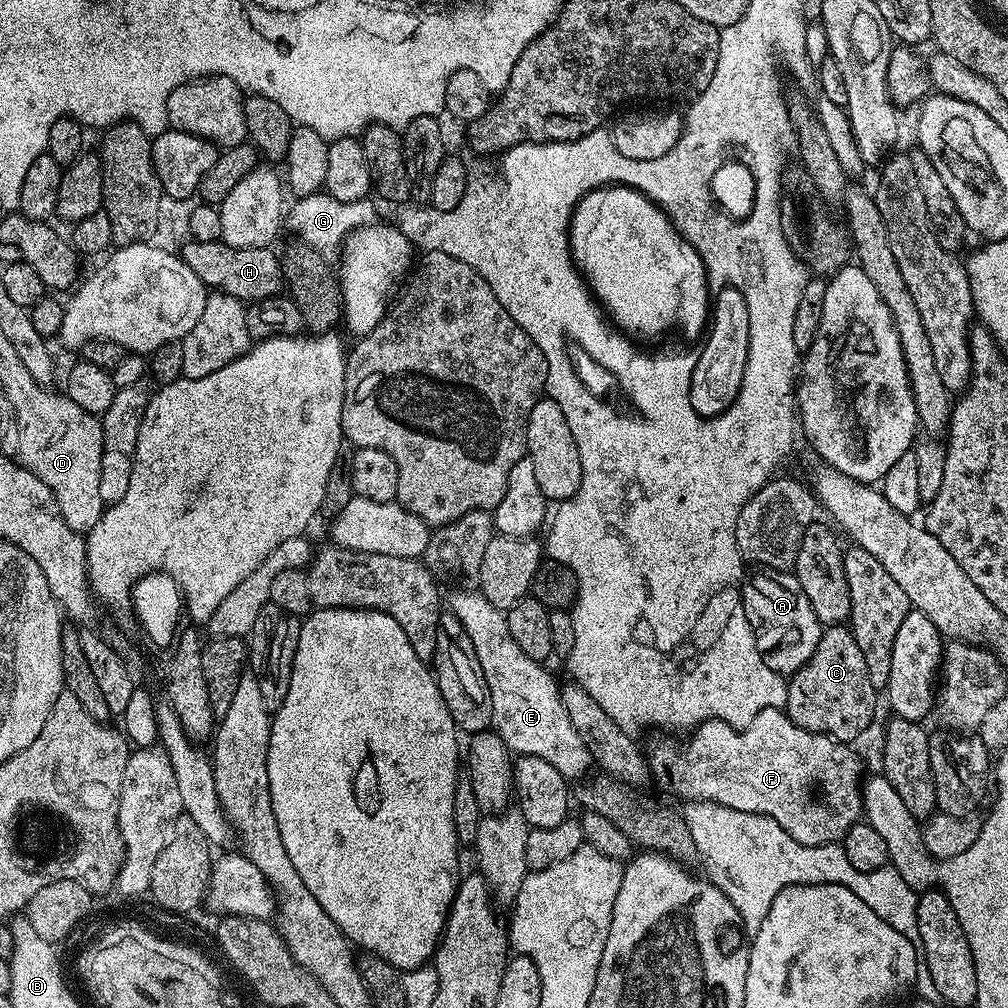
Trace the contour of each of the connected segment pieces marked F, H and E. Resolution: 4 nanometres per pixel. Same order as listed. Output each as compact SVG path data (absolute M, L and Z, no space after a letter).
M767 708L762 710L762 714L758 714L758 718L754 718L754 722L750 722L745 728L735 728L721 720L707 720L702 722L698 727L691 729L688 744L684 744L679 748L678 745L672 744L668 740L660 740L653 746L652 752L647 753L649 764L652 766L652 775L655 783L661 784L664 788L669 788L676 796L681 796L681 801L691 802L694 800L709 800L715 804L722 806L730 806L730 810L742 810L743 812L753 812L754 814L762 814L774 818L774 822L778 822L778 826L782 826L782 830L786 830L786 834L790 834L790 838L794 838L794 842L802 842L806 846L818 846L819 844L830 844L833 842L843 841L845 834L850 830L850 826L861 823L864 815L863 794L861 792L862 775L860 776L860 756L847 743L838 741L832 736L823 736L817 732L806 730L802 726L798 726L788 716L787 711L779 708Z
M189 239L182 251L182 259L194 274L203 282L205 288L225 292L245 302L264 300L267 296L281 295L285 287L284 271L280 269L280 256L266 248L235 248L218 239L214 242L198 242Z
M456 590L452 597L447 597L446 604L450 609L451 615L460 619L460 625L464 627L464 633L470 638L470 642L474 646L474 654L478 658L478 662L482 666L482 674L486 678L486 686L490 690L490 702L492 703L492 728L502 738L502 742L506 742L509 752L516 756L537 756L538 758L546 758L546 762L550 762L550 766L554 766L554 770L558 770L558 774L562 774L564 779L569 782L579 781L581 778L587 777L593 771L592 755L590 750L586 750L586 742L582 742L578 730L574 730L574 725L570 723L570 714L566 714L566 706L562 706L562 698L560 697L560 684L550 673L544 669L545 665L539 660L530 658L530 654L522 651L522 646L518 646L518 642L514 642L514 634L510 634L510 626L508 625L507 615L501 609L494 607L486 597L480 595L476 590Z

